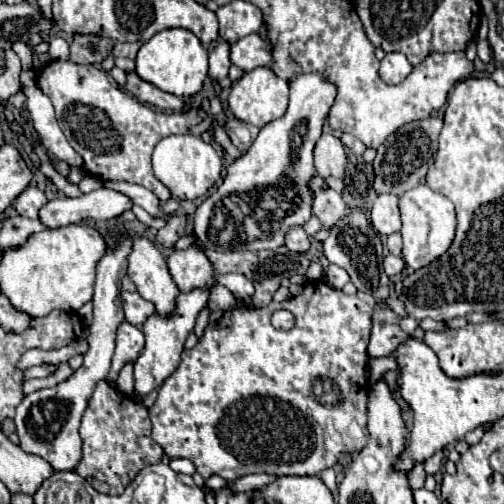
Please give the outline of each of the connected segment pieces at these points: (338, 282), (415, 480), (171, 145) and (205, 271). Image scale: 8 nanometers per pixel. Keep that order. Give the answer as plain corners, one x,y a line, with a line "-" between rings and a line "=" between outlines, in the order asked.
328,265
326,275
328,275
328,283
330,283
334,289
342,289
342,287
350,281
350,277
346,275
346,271
344,271
342,267
338,267
338,265
=
416,463
416,465
410,469
410,473
408,473
410,487
412,487
412,489
420,489
420,487
424,487
424,479
426,479
424,465
422,465
422,463
=
168,135
160,139
160,143
156,145
152,155
152,167
154,167
154,175
172,191
174,197
194,201
202,197
220,179
222,159
210,143
202,141
202,137
=
172,249
168,255
168,269
180,291
192,291
214,283
214,269
208,257
194,249

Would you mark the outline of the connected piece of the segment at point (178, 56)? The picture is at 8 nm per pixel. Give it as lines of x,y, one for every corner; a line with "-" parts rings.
164,29
140,47
136,73
148,83
154,83
158,89
188,99
202,89
204,79
208,77
208,51
194,33
186,29

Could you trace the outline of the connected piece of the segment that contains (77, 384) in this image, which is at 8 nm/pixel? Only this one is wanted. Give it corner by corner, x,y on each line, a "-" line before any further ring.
124,239
116,251
108,247
106,255
98,263
98,275
94,283
94,319
90,323
88,353
84,355
82,367
64,383
58,383
50,389
40,389
22,399
16,407
14,423
18,435
18,447
26,453
46,459
54,471
72,471
82,457
82,439
78,435
80,417
86,409
86,403
92,395
92,389
98,381
106,379
110,371
110,361
114,357
114,341
118,323
124,321
122,301
120,301
120,279
126,275
126,255
130,253
130,241

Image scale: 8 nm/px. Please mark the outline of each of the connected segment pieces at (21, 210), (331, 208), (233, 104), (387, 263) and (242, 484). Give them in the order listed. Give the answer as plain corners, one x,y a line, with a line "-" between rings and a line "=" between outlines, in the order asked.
30,185
26,191
18,195
18,199
14,201
14,207
18,215
28,217
28,219
38,219
38,211
46,201
48,201
46,195
36,185
=
324,189
322,193
316,195
312,211
320,219
322,229
332,229
336,221
340,221
346,215
346,205
340,193
336,193
334,189
=
258,67
254,71
244,73
242,79
238,79
228,95
228,107
234,113
236,119
252,123
256,127
264,127
266,123
280,119
286,113
288,107
288,81
278,79
272,69
=
396,255
384,257
384,271
386,271
388,277
400,275
402,269
404,269
404,259
402,259
402,257
396,257
=
256,473
256,475
244,475
238,481
232,483
232,491
250,491
250,489
260,489
264,485
270,485
276,481
276,475
270,473

